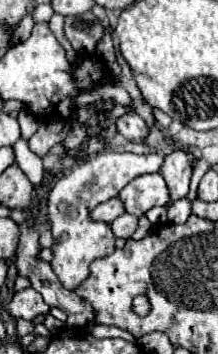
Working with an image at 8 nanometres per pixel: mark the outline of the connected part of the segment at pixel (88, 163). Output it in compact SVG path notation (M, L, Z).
M99 151L89 155L73 169L63 173L57 183L51 187L47 197L47 221L53 235L53 261L51 267L59 277L61 285L69 291L75 291L91 273L89 265L95 259L107 257L115 251L115 235L109 223L93 221L91 211L111 197L117 197L119 191L139 175L155 173L163 165L163 159L157 153L135 155L127 151Z

